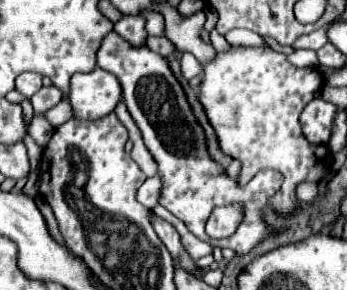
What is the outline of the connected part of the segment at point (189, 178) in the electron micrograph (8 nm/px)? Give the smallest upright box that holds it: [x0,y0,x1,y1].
[98,34,286,254]

